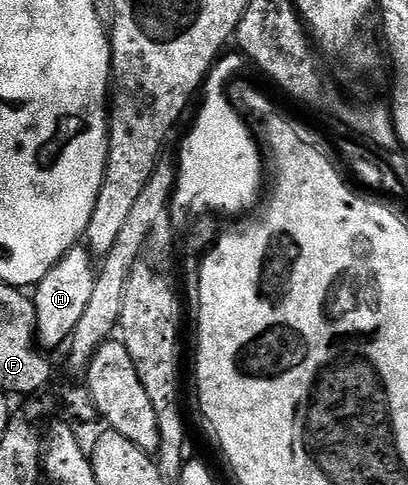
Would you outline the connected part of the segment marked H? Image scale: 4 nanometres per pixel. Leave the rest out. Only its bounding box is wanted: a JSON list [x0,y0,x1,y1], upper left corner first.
[36,244,98,352]

